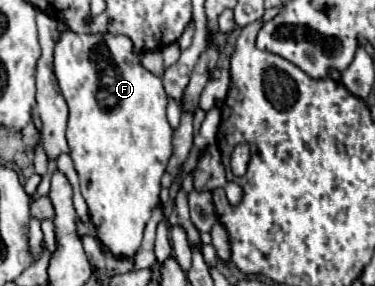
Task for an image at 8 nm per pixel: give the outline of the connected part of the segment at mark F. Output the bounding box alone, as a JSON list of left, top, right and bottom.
[55,33,171,259]

